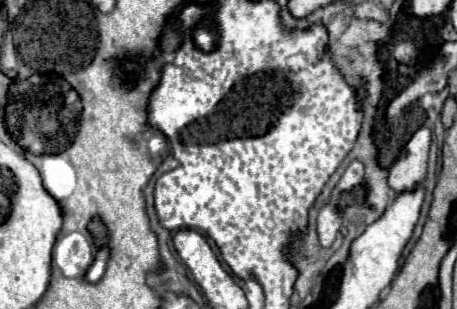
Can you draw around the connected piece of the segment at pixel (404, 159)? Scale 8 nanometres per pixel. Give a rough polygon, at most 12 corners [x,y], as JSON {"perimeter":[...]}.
{"perimeter":[[420,126],[390,166],[390,186],[412,190],[426,176],[430,128]]}

